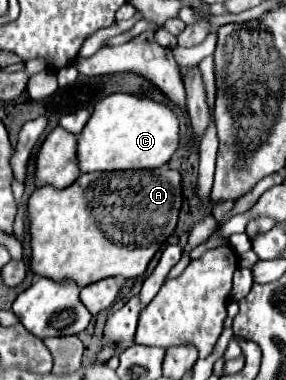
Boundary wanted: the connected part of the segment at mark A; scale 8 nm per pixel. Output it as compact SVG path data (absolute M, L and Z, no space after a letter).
M139 169L139 171L99 171L83 173L65 189L39 187L27 201L27 219L31 233L31 271L53 281L75 281L87 287L105 277L135 279L145 273L157 249L167 241L177 225L181 209L181 175L173 169Z

